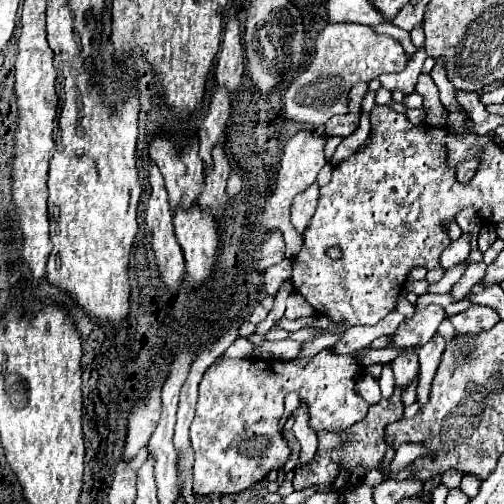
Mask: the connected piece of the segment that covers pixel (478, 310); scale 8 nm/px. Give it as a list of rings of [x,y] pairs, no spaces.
[[[471,305],[463,313],[451,317],[451,323],[459,333],[479,333],[483,329],[491,329],[497,321],[499,315],[491,307],[483,305]]]

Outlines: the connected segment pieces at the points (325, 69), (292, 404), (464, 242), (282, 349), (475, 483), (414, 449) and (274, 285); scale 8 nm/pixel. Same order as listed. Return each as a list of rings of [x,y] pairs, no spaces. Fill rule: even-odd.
[[[335,23],[325,25],[315,39],[315,57],[283,95],[283,115],[295,123],[307,123],[313,129],[325,125],[333,115],[349,113],[349,91],[355,83],[369,83],[383,73],[399,73],[407,65],[401,43],[389,35],[377,35],[367,25]]]
[[[291,392],[285,397],[284,401],[285,410],[279,424],[281,434],[283,434],[284,424],[286,420],[291,414],[293,414],[297,410],[299,404],[300,404],[300,399],[297,393]]]
[[[463,233],[461,239],[453,241],[453,243],[441,253],[441,257],[439,257],[439,267],[441,267],[443,271],[447,271],[449,267],[453,267],[453,265],[465,261],[465,259],[469,257],[469,253],[471,253],[471,237]]]
[[[285,339],[285,341],[264,341],[255,345],[251,357],[259,357],[262,352],[271,353],[275,359],[293,359],[297,355],[299,343]]]
[[[465,474],[462,477],[460,488],[470,498],[475,497],[479,492],[482,481],[475,475]]]
[[[403,443],[403,445],[397,449],[395,459],[393,459],[393,463],[391,463],[393,473],[399,473],[399,471],[401,471],[403,467],[407,467],[415,457],[425,455],[425,453],[427,453],[427,449],[425,449],[423,445],[419,445],[419,443]]]
[[[283,259],[279,261],[277,265],[269,267],[265,273],[263,273],[263,279],[265,279],[265,289],[267,289],[267,295],[277,295],[279,287],[283,281],[287,281],[291,277],[291,261],[289,259]]]

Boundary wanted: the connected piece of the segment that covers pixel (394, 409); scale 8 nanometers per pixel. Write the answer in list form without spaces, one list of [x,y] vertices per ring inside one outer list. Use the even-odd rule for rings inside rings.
[[[395,387],[393,395],[387,401],[379,401],[369,407],[369,413],[363,421],[357,425],[341,431],[341,433],[317,433],[319,447],[315,453],[313,463],[309,465],[299,465],[295,469],[295,479],[293,487],[295,491],[307,489],[307,487],[317,487],[319,493],[329,493],[329,491],[345,491],[363,481],[369,469],[381,469],[381,461],[385,455],[385,441],[383,441],[383,431],[389,423],[397,421],[403,417],[403,405],[401,389]]]

